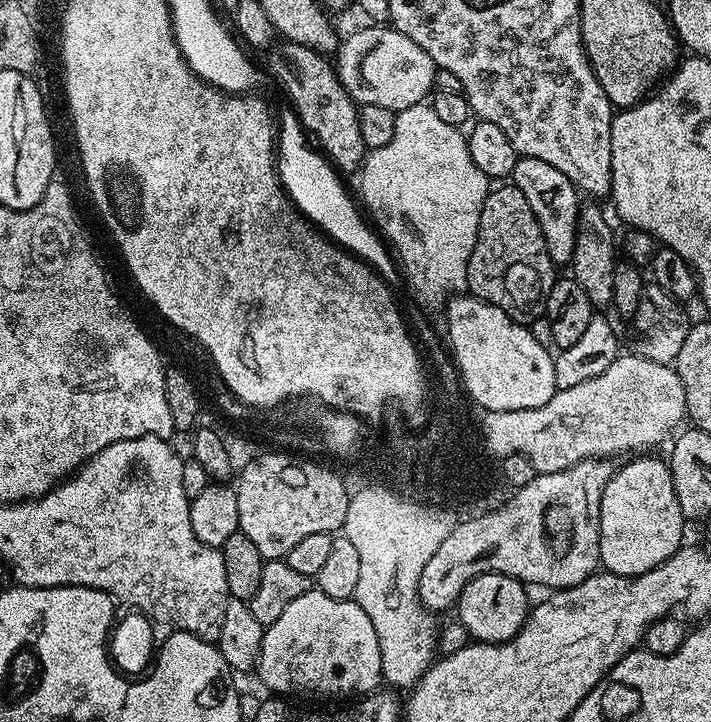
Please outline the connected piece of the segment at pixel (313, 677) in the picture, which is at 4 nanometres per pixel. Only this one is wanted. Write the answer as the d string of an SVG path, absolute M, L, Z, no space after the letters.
M319 590L294 598L278 622L265 627L255 671L272 694L313 692L316 696L348 697L377 691L384 675L378 634L374 634L366 610L355 599L335 600Z

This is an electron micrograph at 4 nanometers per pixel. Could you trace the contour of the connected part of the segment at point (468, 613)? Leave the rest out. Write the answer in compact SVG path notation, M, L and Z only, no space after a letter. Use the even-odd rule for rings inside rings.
M487 572L474 578L462 590L458 601L460 620L469 632L471 639L486 644L503 644L505 640L512 640L520 632L520 628L528 621L530 603L525 585L512 576Z

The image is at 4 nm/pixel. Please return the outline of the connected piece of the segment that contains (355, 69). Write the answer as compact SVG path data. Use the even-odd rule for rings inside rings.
M384 24L367 26L345 37L334 56L336 75L348 96L357 105L385 106L394 113L425 103L436 83L437 66L430 54L397 28Z

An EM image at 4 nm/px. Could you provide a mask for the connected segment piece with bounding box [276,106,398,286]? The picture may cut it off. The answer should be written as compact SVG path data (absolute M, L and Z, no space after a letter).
M285 106L280 114L277 113L276 134L277 172L284 191L289 200L309 221L316 225L333 243L337 243L345 251L351 252L357 259L361 259L377 272L384 282L395 285L398 266L387 248L385 241L366 224L367 219L358 212L353 200L344 188L341 175L326 156L318 151L310 142L307 131L295 109Z

